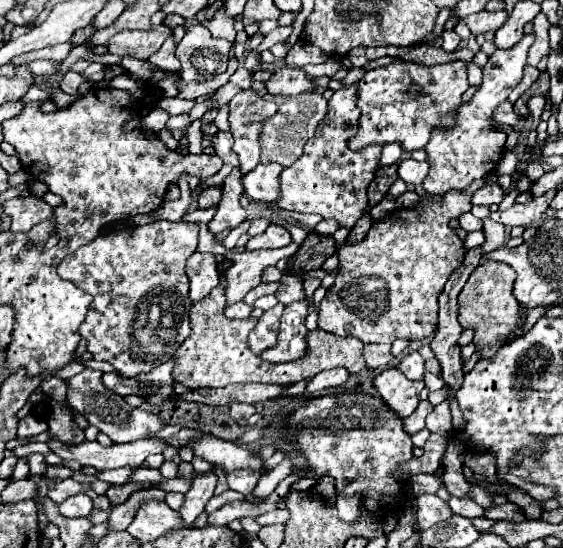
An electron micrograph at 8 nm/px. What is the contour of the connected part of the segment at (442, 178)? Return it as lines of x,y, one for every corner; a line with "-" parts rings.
526,34
514,48
510,50
496,50
488,64
484,66
484,80
474,98
468,104
462,104
458,110
458,120
454,128
434,130
430,142
424,146
430,164
430,172
424,180
424,190
430,194
446,194
448,190
464,190
472,180
488,176
496,170
498,160
504,154
506,134
498,132
492,126
492,112
494,108
508,98
508,94
518,86
522,80
522,72
528,60
528,46
534,42
534,34

